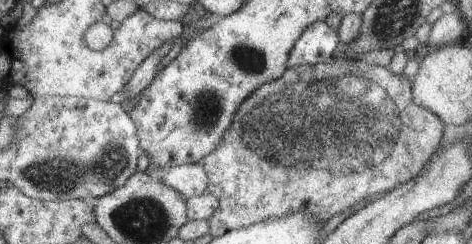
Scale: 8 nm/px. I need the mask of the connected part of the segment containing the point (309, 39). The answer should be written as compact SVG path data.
M326 20L311 23L292 46L288 66L318 65L327 62L339 46L338 32Z

